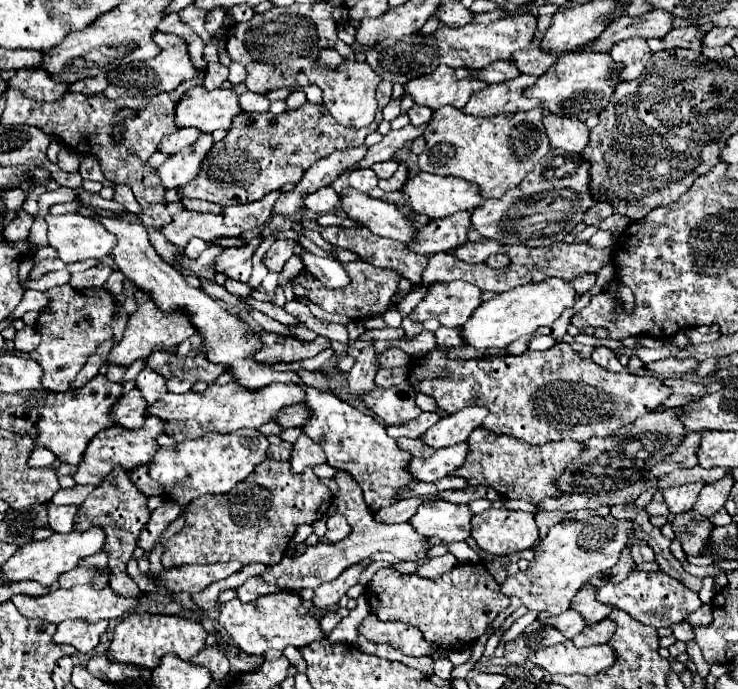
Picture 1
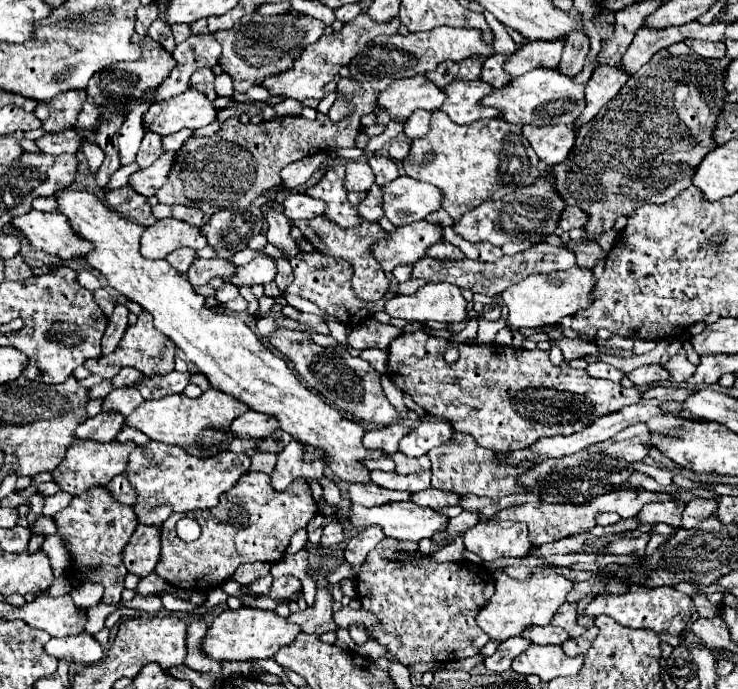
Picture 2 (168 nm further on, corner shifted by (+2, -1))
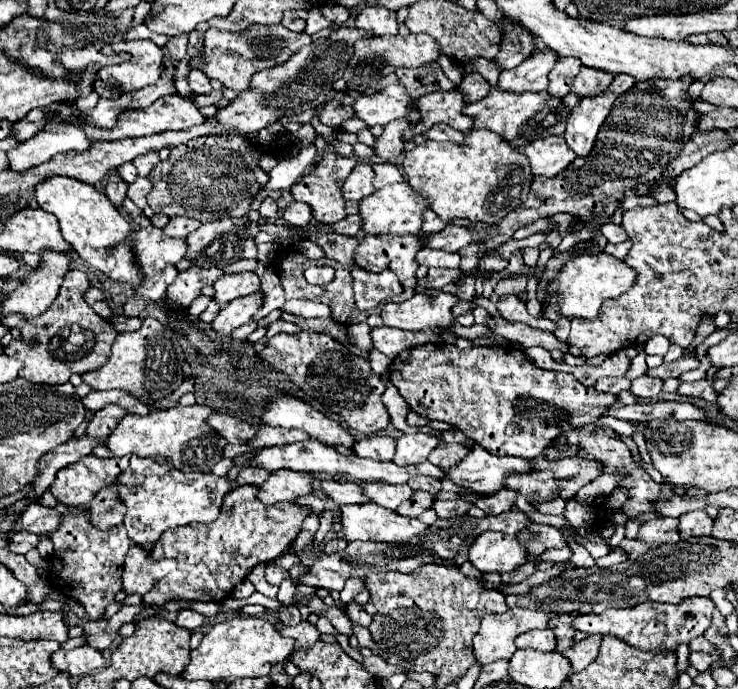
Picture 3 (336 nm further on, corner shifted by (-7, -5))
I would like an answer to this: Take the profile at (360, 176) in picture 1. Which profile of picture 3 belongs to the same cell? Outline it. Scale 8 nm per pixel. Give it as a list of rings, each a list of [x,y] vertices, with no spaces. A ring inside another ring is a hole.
[[[357,163],[355,169],[351,171],[351,175],[347,177],[341,193],[345,199],[353,199],[353,201],[359,201],[367,195],[371,195],[375,189],[373,189],[373,169],[369,163]]]

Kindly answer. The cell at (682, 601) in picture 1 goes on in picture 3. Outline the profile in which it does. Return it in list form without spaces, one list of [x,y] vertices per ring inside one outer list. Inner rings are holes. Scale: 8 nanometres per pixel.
[[[689,597],[687,601],[681,601],[677,605],[645,601],[631,609],[607,609],[603,613],[577,615],[571,625],[573,629],[583,631],[587,635],[603,635],[603,637],[613,635],[635,649],[657,653],[659,649],[675,651],[677,645],[689,643],[691,639],[703,635],[711,625],[713,611],[715,611],[715,603],[709,597]]]

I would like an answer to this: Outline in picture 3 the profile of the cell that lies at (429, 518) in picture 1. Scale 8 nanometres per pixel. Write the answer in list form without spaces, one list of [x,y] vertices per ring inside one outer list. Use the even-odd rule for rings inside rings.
[[[341,505],[341,533],[347,541],[401,543],[423,531],[427,531],[425,523],[379,509],[379,505]]]

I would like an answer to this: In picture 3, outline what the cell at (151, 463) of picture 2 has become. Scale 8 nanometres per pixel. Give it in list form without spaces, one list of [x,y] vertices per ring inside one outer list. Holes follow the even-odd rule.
[[[131,457],[129,467],[115,479],[115,487],[117,497],[127,509],[123,525],[127,527],[129,539],[143,549],[151,549],[167,529],[189,525],[193,521],[209,525],[219,517],[219,505],[231,491],[227,477],[215,477],[211,473],[183,473],[179,469],[171,469],[171,465],[167,465],[167,461],[159,461],[159,457],[147,461]]]

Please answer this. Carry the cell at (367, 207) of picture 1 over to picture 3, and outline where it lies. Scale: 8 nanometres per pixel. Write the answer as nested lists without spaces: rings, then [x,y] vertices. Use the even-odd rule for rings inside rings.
[[[325,153],[321,161],[317,161],[317,165],[307,173],[303,175],[303,179],[293,185],[289,191],[291,191],[291,197],[295,201],[301,201],[301,203],[307,203],[311,207],[311,213],[313,213],[313,219],[317,223],[337,223],[345,217],[345,199],[341,197],[341,187],[347,179],[347,175],[351,173],[353,165],[357,163],[357,157],[343,157],[339,153]]]

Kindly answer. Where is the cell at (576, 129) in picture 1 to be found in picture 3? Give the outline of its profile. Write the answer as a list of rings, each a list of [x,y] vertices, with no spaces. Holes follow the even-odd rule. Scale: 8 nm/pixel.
[[[563,137],[535,139],[519,151],[529,159],[531,173],[543,177],[557,177],[575,159],[575,153],[571,153]]]

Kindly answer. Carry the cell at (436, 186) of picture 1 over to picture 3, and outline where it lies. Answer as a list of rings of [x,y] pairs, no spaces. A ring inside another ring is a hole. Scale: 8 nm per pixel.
[[[397,183],[387,185],[369,197],[363,197],[359,201],[359,217],[361,217],[361,231],[371,235],[405,235],[405,233],[419,233],[421,231],[421,209],[427,209],[429,205],[411,189],[411,185]]]

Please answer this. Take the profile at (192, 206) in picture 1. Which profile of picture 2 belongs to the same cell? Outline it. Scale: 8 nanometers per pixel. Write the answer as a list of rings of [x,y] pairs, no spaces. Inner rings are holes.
[[[174,205],[174,207],[172,207],[172,211],[174,211],[174,215],[172,215],[172,217],[182,219],[182,221],[188,221],[188,223],[194,223],[194,225],[198,225],[198,227],[202,227],[202,225],[210,219],[210,215],[202,213],[202,209],[196,209],[196,207]]]

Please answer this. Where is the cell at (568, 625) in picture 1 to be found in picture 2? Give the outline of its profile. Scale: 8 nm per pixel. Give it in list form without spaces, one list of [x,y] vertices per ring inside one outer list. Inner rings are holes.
[[[530,625],[522,631],[522,637],[530,639],[536,645],[562,645],[568,639],[568,633],[566,629],[554,625]]]

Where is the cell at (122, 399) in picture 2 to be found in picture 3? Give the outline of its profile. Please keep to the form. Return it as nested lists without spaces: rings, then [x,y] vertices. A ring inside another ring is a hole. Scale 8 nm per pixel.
[[[109,405],[109,407],[103,407],[99,413],[93,415],[93,419],[89,421],[89,427],[87,427],[87,435],[93,437],[93,439],[107,439],[107,433],[111,429],[115,429],[115,421],[119,421],[119,417],[125,417],[123,409],[115,407],[115,405]]]

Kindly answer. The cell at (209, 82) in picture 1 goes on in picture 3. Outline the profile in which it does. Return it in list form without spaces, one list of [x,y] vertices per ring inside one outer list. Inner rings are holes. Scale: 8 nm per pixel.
[[[191,69],[187,81],[189,81],[189,89],[193,93],[209,93],[211,91],[211,79],[205,77],[203,73],[199,73],[199,69]]]

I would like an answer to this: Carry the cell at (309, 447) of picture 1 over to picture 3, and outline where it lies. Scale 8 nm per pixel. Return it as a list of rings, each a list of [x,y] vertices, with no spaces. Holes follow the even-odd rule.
[[[279,469],[269,475],[269,479],[259,487],[257,499],[265,505],[275,505],[279,501],[293,501],[301,495],[311,493],[313,477],[309,473]]]

